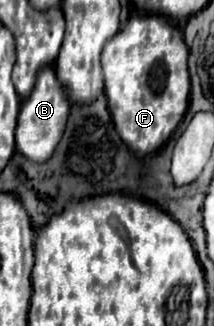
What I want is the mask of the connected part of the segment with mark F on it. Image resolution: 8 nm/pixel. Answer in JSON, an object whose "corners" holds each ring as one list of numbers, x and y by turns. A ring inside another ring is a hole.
{"corners":[[131,16,127,24,105,44,101,66,109,112,121,140,137,154,159,150,177,124,189,102,189,48,183,34,165,16]]}

